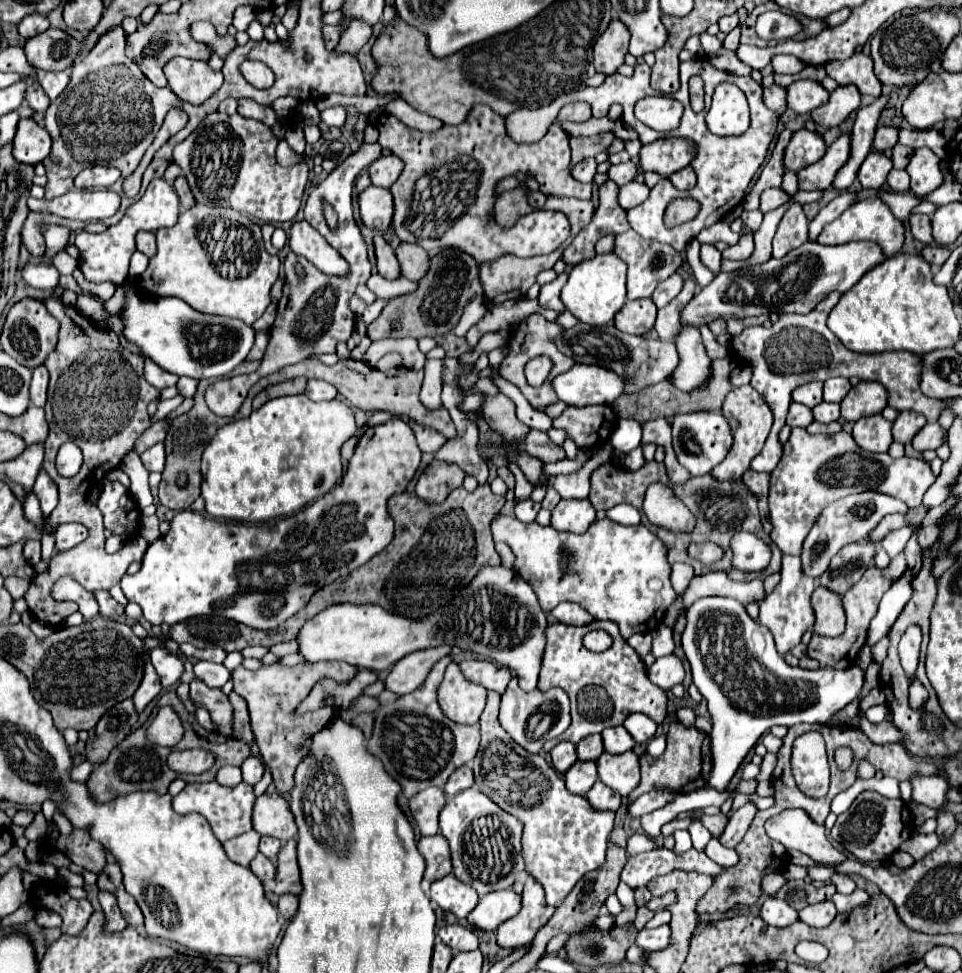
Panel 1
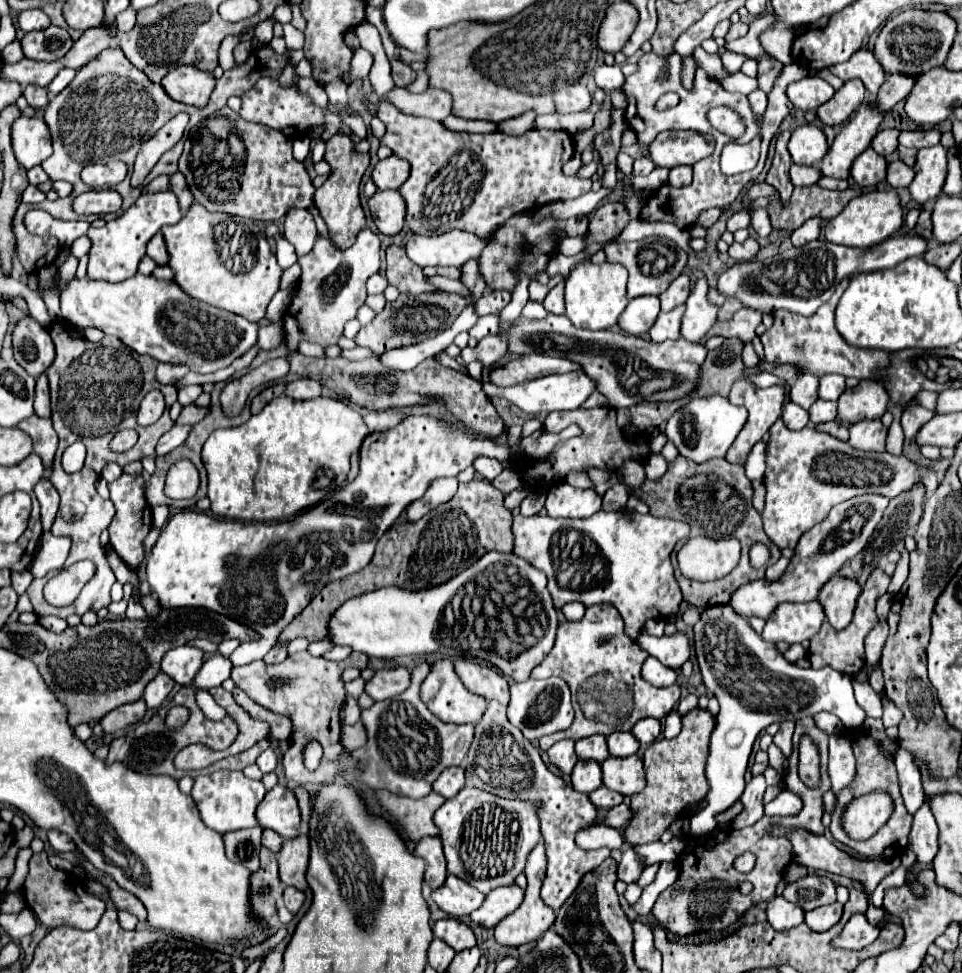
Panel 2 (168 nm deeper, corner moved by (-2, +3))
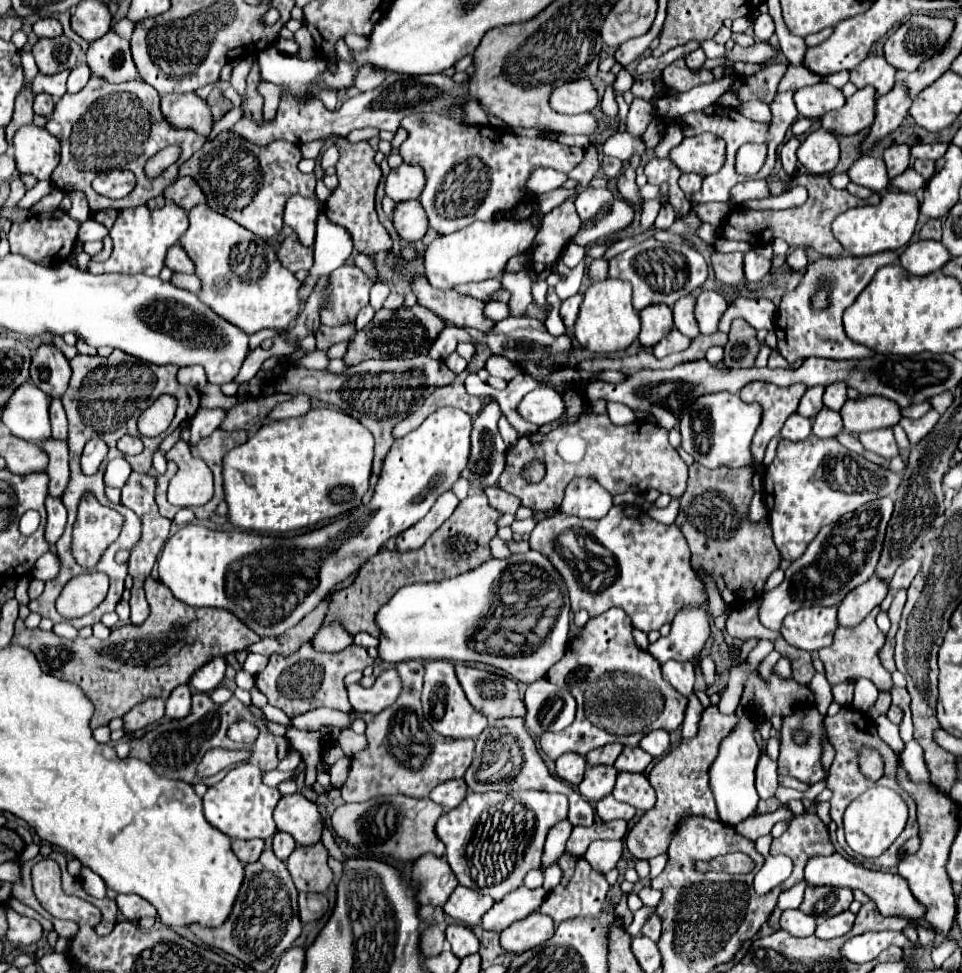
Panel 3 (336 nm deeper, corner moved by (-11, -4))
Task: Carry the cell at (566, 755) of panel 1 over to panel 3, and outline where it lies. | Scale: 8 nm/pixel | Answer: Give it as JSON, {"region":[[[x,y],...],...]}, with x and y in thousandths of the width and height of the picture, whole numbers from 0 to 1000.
{"region":[[[586,774],[578,780],[578,797],[593,807],[603,807],[609,792],[609,782],[601,774]]]}

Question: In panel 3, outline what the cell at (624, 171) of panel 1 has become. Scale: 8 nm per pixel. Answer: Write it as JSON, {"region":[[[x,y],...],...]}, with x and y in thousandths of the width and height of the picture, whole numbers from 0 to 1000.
{"region":[[[676,163],[669,172],[672,176],[672,182],[674,182],[674,188],[678,190],[688,190],[688,188],[694,188],[696,194],[705,192],[705,182],[709,180],[709,176],[696,165],[696,163]]]}

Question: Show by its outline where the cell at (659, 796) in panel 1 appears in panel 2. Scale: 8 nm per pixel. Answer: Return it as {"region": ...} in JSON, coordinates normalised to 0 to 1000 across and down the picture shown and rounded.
{"region":[[[648,824],[648,826],[633,832],[629,845],[633,849],[637,849],[637,851],[650,851],[654,847],[654,843],[658,843],[658,830]]]}

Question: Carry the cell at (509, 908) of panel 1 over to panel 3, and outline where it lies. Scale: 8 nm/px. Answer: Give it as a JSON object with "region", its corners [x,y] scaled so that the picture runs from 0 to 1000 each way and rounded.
{"region":[[[538,912],[524,920],[520,926],[514,928],[509,936],[501,942],[501,951],[505,957],[524,957],[528,951],[534,947],[547,945],[551,938],[559,936],[563,926],[568,924],[568,916],[563,912],[559,914],[549,914],[549,912]]]}

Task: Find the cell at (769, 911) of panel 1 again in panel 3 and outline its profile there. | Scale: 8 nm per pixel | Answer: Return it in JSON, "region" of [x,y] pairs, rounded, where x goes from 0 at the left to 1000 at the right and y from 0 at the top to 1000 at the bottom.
{"region":[[[825,934],[825,936],[815,936],[813,938],[811,953],[817,955],[825,963],[840,963],[840,961],[846,961],[848,947],[846,947],[846,942],[834,938],[832,934]]]}

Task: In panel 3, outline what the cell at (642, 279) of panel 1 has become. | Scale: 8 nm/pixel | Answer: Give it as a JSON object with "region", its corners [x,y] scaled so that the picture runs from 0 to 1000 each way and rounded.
{"region":[[[672,246],[636,264],[632,268],[632,285],[657,291],[661,320],[680,311],[699,316],[707,305],[717,303],[732,293],[736,285],[736,270],[723,256],[713,254],[711,250],[686,250],[682,246]]]}

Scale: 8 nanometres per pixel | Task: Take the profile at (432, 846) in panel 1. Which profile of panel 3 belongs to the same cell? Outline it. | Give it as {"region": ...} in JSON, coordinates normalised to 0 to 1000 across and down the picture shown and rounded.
{"region":[[[439,879],[432,883],[426,905],[432,916],[435,930],[451,932],[462,930],[476,910],[476,903],[472,901],[464,883],[453,879]]]}

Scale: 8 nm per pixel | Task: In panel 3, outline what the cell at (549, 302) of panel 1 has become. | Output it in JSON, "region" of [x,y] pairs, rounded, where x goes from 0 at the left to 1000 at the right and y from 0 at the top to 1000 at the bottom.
{"region":[[[597,303],[597,305],[590,305],[584,316],[582,316],[582,326],[586,330],[588,336],[597,336],[597,330],[601,326],[601,318],[603,318],[603,311],[605,311],[605,303]]]}

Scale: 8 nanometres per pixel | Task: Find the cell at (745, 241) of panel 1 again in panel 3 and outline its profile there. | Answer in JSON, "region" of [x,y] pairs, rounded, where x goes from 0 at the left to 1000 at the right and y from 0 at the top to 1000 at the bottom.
{"region":[[[780,258],[773,262],[773,281],[778,289],[790,289],[794,287],[794,283],[800,281],[802,270],[798,266],[794,266],[792,262],[788,262],[786,258]]]}

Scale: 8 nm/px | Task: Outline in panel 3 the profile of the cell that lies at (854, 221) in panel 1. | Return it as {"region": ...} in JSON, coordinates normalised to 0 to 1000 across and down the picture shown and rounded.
{"region":[[[923,196],[917,200],[913,211],[900,211],[900,213],[888,213],[871,221],[865,229],[867,244],[875,250],[875,254],[890,264],[909,262],[917,258],[931,258],[946,250],[956,219],[956,207],[950,198],[938,198],[938,196]]]}

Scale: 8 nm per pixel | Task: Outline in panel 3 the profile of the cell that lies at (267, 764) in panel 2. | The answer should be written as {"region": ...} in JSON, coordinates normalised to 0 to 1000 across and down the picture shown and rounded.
{"region":[[[301,772],[301,774],[291,782],[289,790],[291,790],[291,792],[306,792],[306,790],[312,786],[312,782],[314,782],[314,776],[312,776],[310,772]]]}

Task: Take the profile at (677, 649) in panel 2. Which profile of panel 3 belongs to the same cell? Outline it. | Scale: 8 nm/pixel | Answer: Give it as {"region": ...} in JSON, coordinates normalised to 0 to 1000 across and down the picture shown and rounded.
{"region":[[[713,622],[699,638],[699,649],[692,657],[684,657],[674,669],[686,679],[696,677],[715,681],[726,673],[738,655],[738,630],[730,622]]]}

